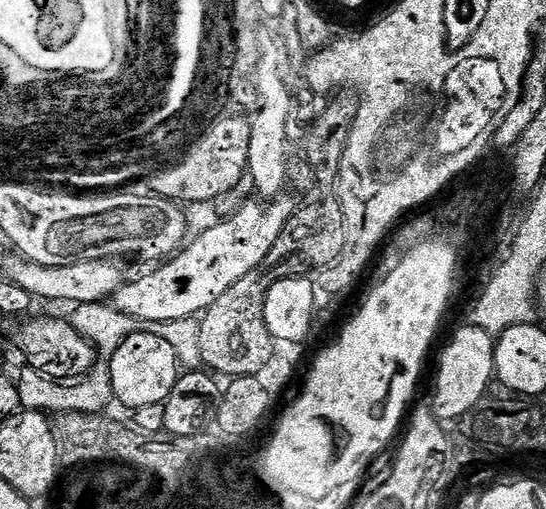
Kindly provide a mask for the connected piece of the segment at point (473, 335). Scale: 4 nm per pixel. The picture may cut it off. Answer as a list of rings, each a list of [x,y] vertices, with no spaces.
[[[464,326],[453,336],[453,341],[441,352],[441,365],[437,368],[437,389],[433,392],[431,407],[438,420],[460,421],[477,404],[486,399],[485,391],[495,380],[493,371],[494,337],[482,328]]]

